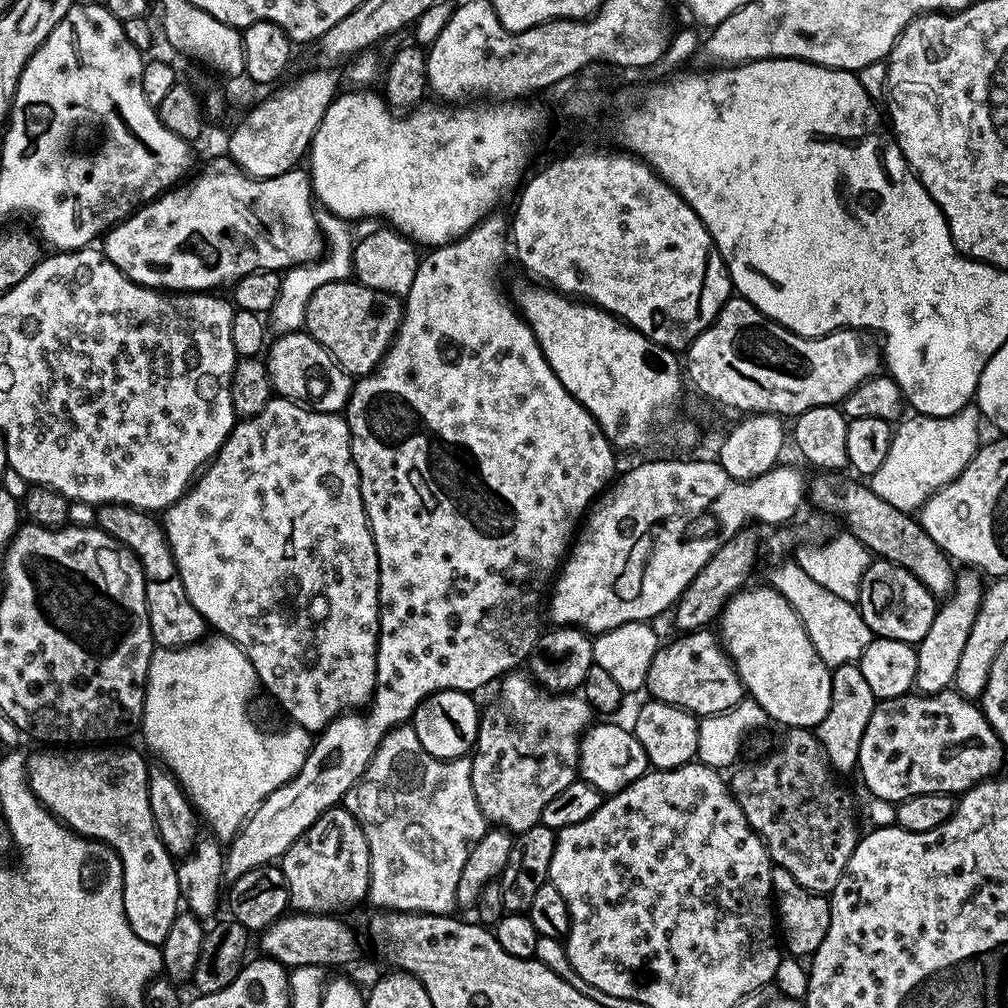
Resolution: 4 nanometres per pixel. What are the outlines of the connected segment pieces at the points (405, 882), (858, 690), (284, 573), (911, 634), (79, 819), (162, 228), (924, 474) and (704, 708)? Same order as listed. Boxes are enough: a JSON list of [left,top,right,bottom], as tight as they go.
[[342,724,486,916],[814,663,878,774],[162,398,380,734],[858,558,938,646],[27,746,182,945],[102,160,326,293],[870,406,982,513],[644,631,745,718]]

